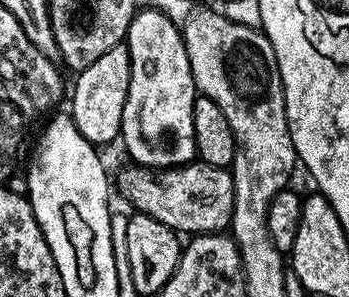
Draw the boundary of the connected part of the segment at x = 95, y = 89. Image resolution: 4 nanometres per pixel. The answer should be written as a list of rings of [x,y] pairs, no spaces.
[[[122,44],[103,52],[103,56],[95,60],[95,64],[87,64],[87,68],[80,70],[76,78],[77,83],[73,86],[73,110],[71,109],[75,128],[79,128],[84,138],[98,148],[104,148],[108,142],[116,143],[121,133],[123,104],[127,104],[127,88],[131,84],[131,58],[128,46]]]

